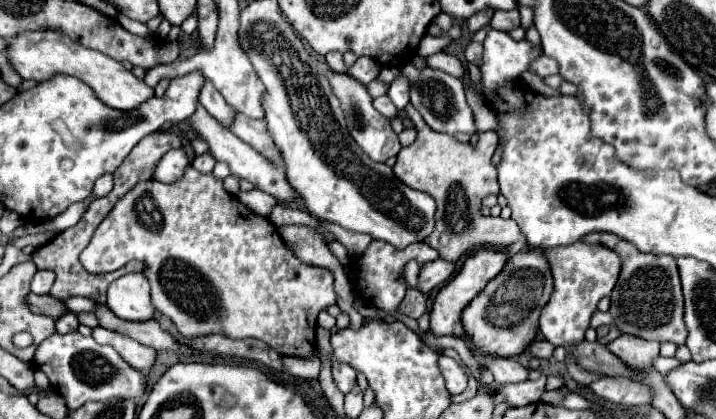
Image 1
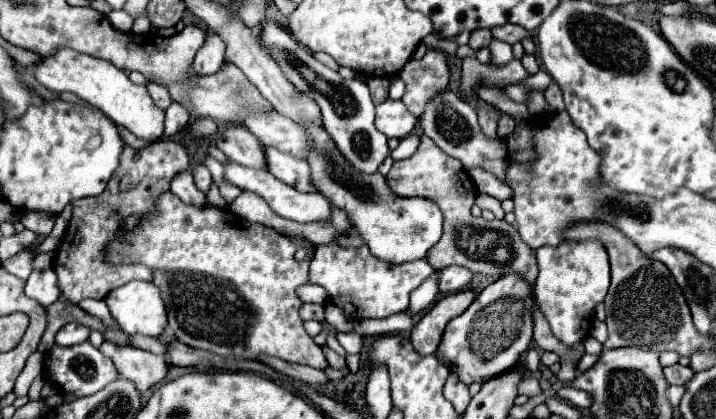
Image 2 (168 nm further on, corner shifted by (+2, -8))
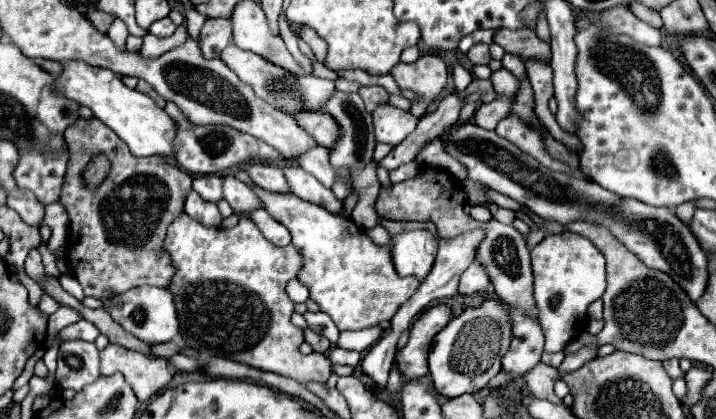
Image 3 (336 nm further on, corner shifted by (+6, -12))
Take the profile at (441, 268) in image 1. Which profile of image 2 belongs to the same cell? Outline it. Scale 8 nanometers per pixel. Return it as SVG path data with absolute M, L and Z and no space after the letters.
M448 266L448 268L440 270L440 292L444 292L444 294L460 292L460 290L468 288L472 276L474 276L474 274L472 274L468 268Z

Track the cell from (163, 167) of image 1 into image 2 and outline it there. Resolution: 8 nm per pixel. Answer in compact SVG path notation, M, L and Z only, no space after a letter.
M182 172L172 180L172 188L170 188L182 202L186 204L194 204L194 206L202 206L208 204L206 202L206 194L200 192L192 180L190 172Z

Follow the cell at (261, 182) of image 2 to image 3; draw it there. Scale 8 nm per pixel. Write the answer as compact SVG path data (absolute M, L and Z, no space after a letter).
M252 186L252 190L262 200L264 210L290 230L294 246L298 246L304 256L298 280L306 284L310 298L334 320L338 330L362 330L390 320L418 288L420 280L416 276L400 278L394 274L388 246L376 246L352 220L332 214L318 204L298 200L298 196L290 192L266 192L260 186Z

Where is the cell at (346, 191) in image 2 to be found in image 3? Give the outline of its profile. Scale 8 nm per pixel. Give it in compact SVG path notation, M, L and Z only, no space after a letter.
M406 230L390 236L390 256L398 276L426 276L434 264L438 238L430 230Z

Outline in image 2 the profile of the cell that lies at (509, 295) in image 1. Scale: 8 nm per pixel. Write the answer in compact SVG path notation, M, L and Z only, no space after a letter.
M506 274L494 284L486 286L464 314L448 322L436 356L450 366L450 372L454 372L460 382L466 386L472 382L482 384L498 374L504 374L514 368L518 358L528 350L534 326L534 300L530 290L532 288L526 284L526 280L516 274Z

